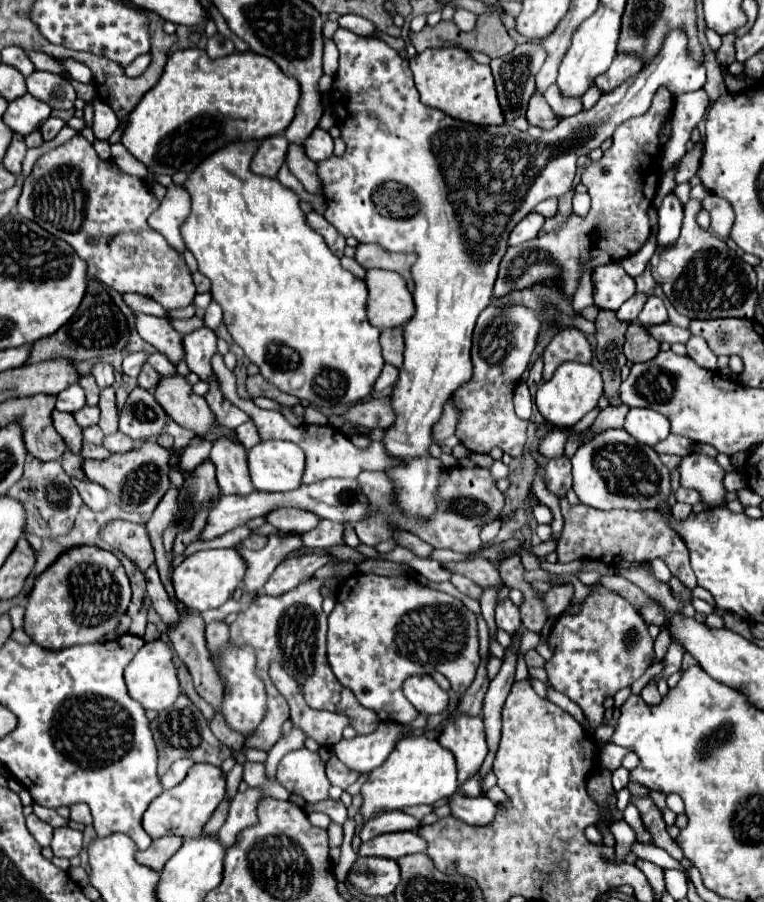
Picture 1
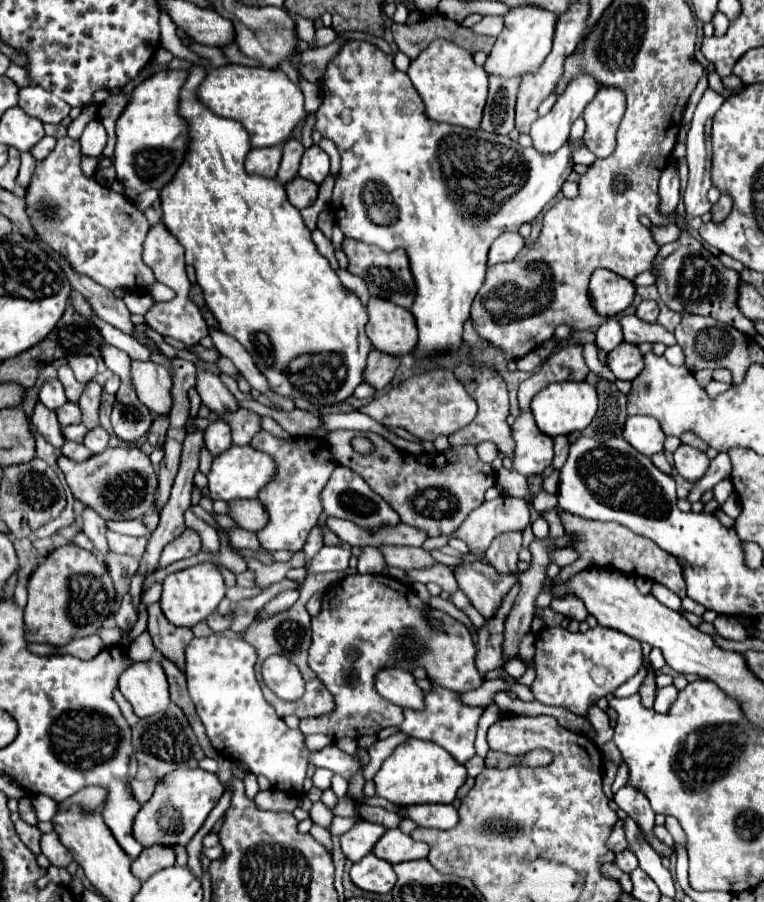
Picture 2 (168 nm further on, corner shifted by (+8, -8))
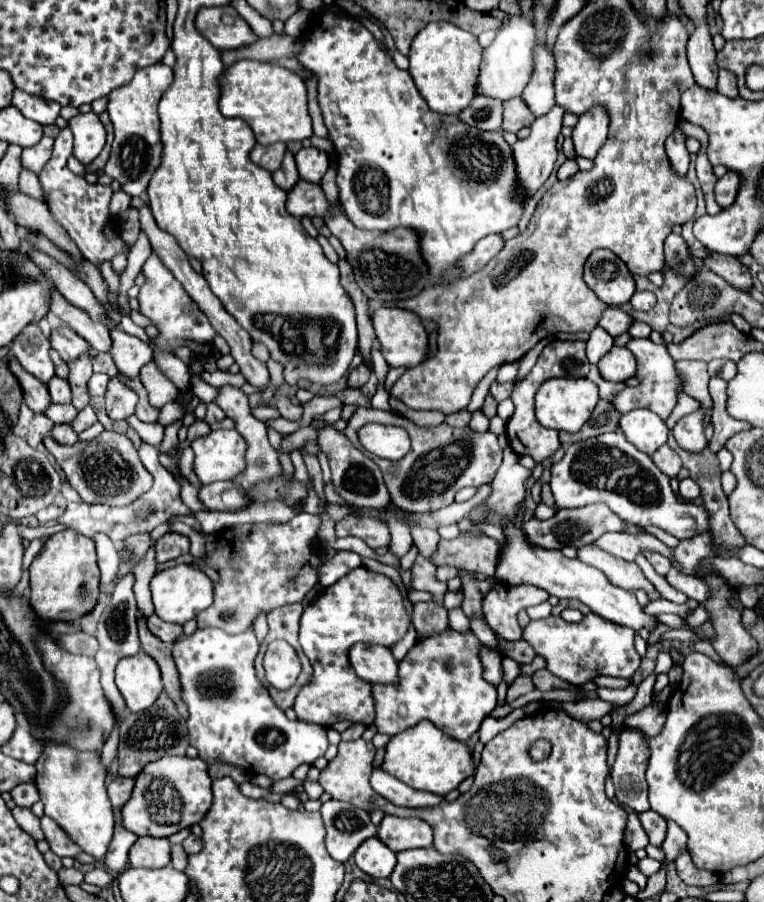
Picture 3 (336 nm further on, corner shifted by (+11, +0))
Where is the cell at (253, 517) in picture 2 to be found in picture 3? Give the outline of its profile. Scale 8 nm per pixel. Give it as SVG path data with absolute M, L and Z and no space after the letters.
M213 482L207 486L199 488L199 500L203 502L203 506L207 510L223 510L223 502L221 502L221 494L227 488L227 484L223 482Z

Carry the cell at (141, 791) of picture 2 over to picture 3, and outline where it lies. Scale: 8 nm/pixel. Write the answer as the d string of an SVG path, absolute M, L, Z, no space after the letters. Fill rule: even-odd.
M113 778L113 782L107 786L113 808L123 806L129 800L131 790L133 790L133 778ZM123 784L127 784L127 786L123 786Z

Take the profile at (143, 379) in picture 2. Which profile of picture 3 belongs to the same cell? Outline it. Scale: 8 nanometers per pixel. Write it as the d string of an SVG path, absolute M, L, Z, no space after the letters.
M119 326L111 328L111 340L113 344L111 344L109 354L115 366L119 368L119 372L129 378L137 378L141 366L149 362L153 356L149 344L141 342L137 336L123 332Z

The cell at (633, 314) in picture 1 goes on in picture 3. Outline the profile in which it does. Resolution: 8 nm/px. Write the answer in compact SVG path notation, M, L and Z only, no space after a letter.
M599 326L591 332L591 338L587 340L587 358L591 364L597 364L609 350L613 348L613 338L605 334L605 330L599 330Z

